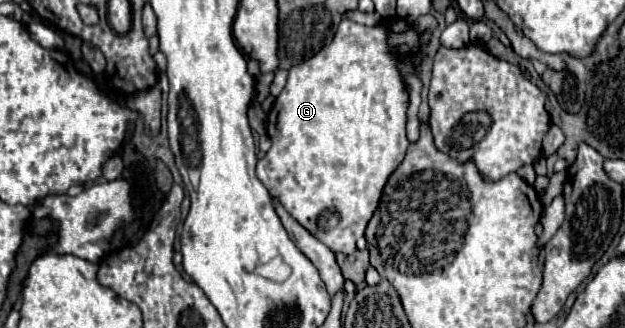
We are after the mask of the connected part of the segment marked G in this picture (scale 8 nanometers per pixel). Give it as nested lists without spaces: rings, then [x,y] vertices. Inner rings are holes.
[[[343,18],[331,44],[325,44],[309,60],[303,60],[289,70],[287,84],[269,112],[267,132],[271,138],[271,150],[257,162],[257,178],[265,184],[271,196],[279,198],[299,224],[333,252],[353,254],[357,250],[355,242],[365,234],[367,222],[379,206],[389,176],[405,158],[409,148],[405,136],[409,86],[399,72],[403,56],[397,48],[403,44],[411,48],[411,58],[419,72],[429,40],[431,32],[419,36],[413,26],[403,32],[393,32],[385,22],[369,28]]]

